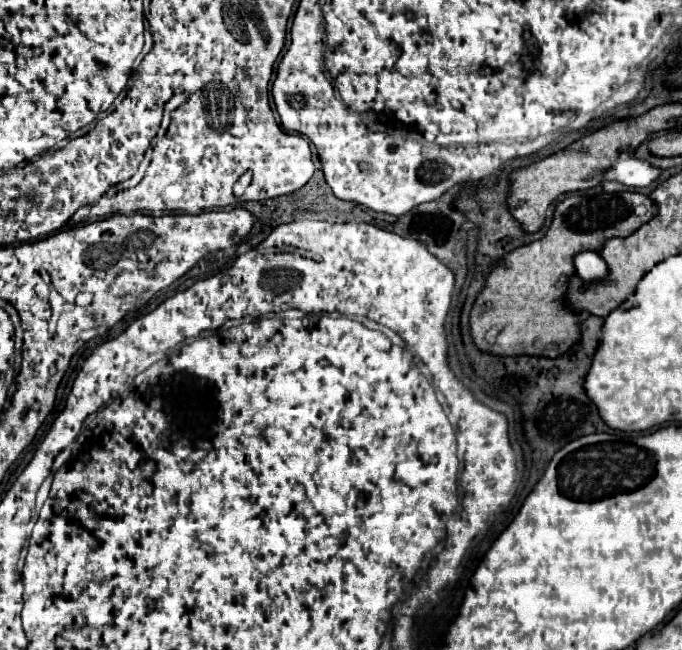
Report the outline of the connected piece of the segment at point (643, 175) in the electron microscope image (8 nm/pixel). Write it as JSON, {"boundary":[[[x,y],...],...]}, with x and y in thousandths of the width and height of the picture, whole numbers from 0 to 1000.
{"boundary":[[[909,240],[891,262],[891,274],[924,289],[953,286],[968,268],[971,262],[956,258],[950,249],[941,249],[930,240]]]}

